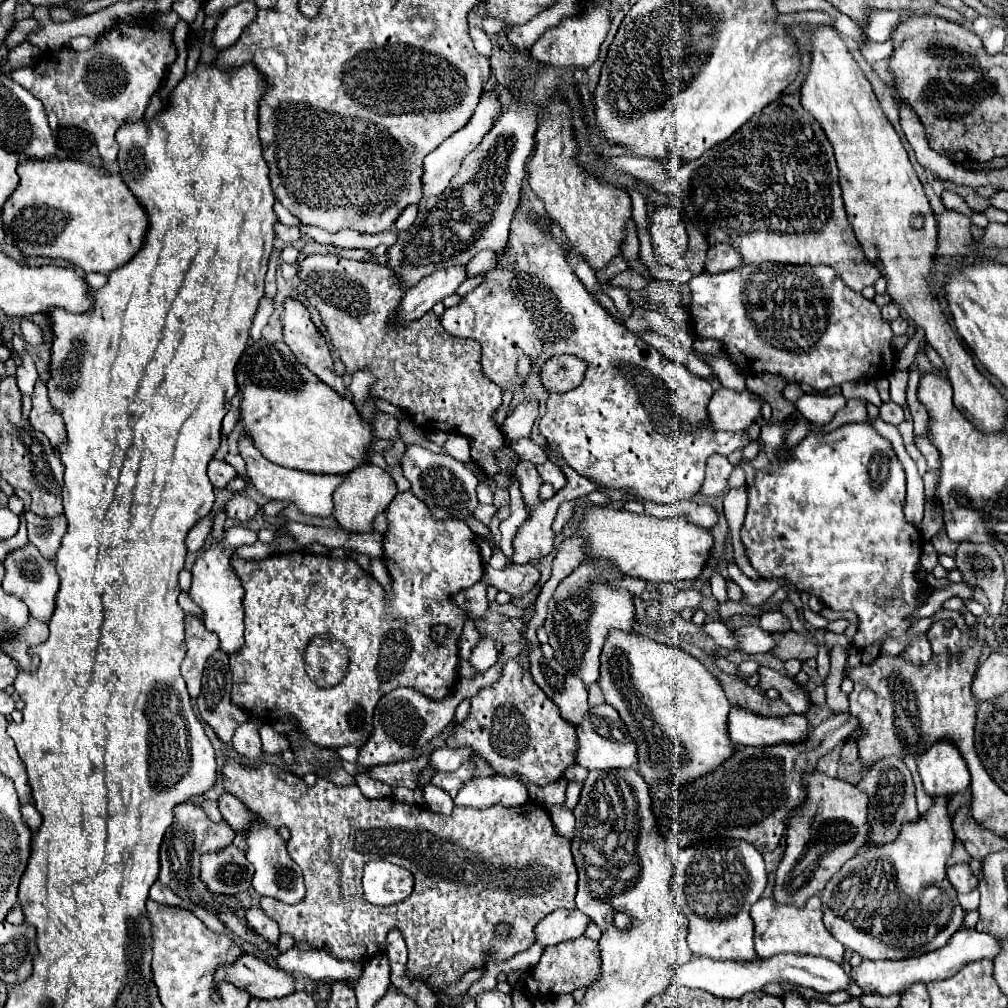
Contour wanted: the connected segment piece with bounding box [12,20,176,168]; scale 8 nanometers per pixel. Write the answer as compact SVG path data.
M136 20L132 24L128 22L116 24L116 28L98 38L96 46L88 52L74 52L72 48L46 52L34 68L20 68L12 72L12 80L22 88L26 88L32 96L36 96L44 104L46 112L54 112L58 116L60 126L76 126L86 130L94 138L100 158L108 168L112 162L116 162L118 156L118 142L114 140L116 130L128 122L138 122L144 116L150 98L162 84L166 68L174 60L176 48L172 44L172 34L154 32L146 20Z

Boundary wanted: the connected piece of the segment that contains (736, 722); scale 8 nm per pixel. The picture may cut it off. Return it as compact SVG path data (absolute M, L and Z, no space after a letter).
M732 706L728 714L728 734L736 746L772 746L782 742L802 742L810 732L808 720L802 714L770 718Z

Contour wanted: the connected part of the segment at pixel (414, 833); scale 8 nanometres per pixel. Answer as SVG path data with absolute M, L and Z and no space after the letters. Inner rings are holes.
M230 760L222 774L226 790L248 810L258 812L268 824L286 826L292 832L288 854L302 868L306 896L298 904L262 898L260 906L268 918L278 922L280 934L290 934L296 940L296 950L324 950L338 960L364 962L376 954L384 954L388 930L398 928L410 950L406 962L408 978L426 984L434 994L444 994L450 986L458 984L468 970L486 966L488 960L508 960L514 954L528 950L534 944L534 926L540 918L558 908L576 908L574 894L578 876L570 854L570 842L554 832L550 814L536 802L516 808L454 808L454 812L444 818L424 806L404 804L394 798L370 800L356 784L336 786L318 778L314 786L306 786L302 778L282 772L272 764L248 768ZM380 858L410 870L414 876L412 894L392 906L372 906L362 898L362 868L370 860ZM510 872L524 872L524 882L506 882ZM496 922L512 924L512 936L508 942L496 938Z

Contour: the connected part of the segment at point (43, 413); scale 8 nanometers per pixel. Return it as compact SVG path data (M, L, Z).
M36 382L34 394L32 394L32 412L30 412L30 424L44 432L52 444L52 448L56 450L58 444L62 444L66 438L66 430L64 430L64 422L60 418L60 414L56 414L48 402L48 394L46 394L46 386L44 382Z

